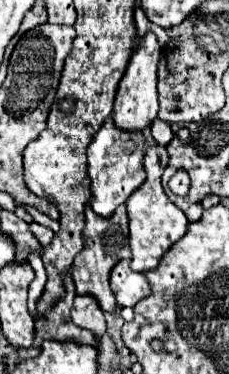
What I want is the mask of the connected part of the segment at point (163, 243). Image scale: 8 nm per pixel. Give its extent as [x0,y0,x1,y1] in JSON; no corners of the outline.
[126,145,188,271]

